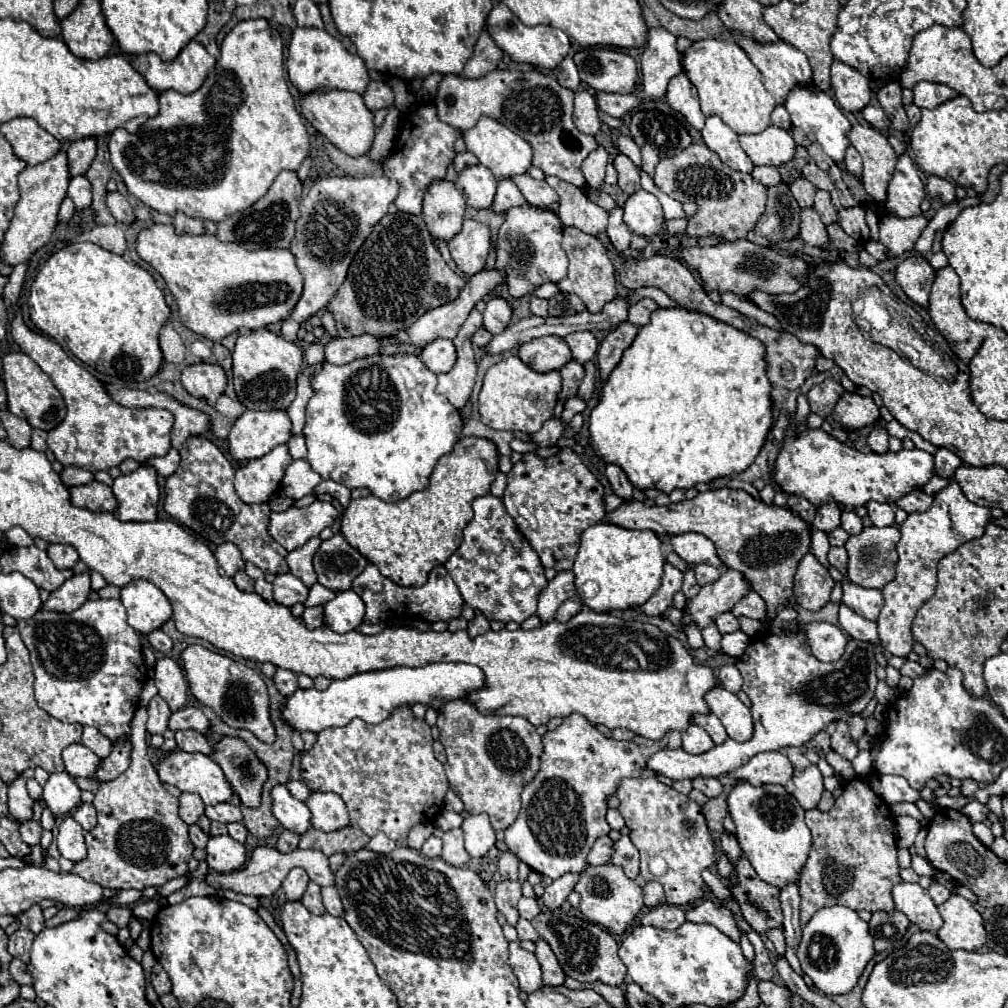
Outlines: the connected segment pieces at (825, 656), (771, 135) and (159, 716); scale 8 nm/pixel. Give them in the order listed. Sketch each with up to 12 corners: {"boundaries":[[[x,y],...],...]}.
{"boundaries":[[[800,625],[820,661],[838,661],[848,637],[838,625]],[[774,125],[740,135],[754,165],[788,163],[796,151],[792,135]],[[156,695],[148,705],[146,731],[162,735],[172,711]]]}

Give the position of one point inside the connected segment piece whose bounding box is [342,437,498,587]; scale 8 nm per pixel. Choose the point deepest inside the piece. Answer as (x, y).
(407, 539)

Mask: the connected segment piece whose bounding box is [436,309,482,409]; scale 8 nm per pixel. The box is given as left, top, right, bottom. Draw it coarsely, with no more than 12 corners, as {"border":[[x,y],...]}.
{"border":[[472,311],[454,337],[458,361],[438,377],[436,391],[462,409],[476,381]]}

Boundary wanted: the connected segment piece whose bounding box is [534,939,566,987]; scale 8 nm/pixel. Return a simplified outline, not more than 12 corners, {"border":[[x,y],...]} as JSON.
{"border":[[544,939],[534,955],[542,967],[544,985],[562,985],[566,975]]}

